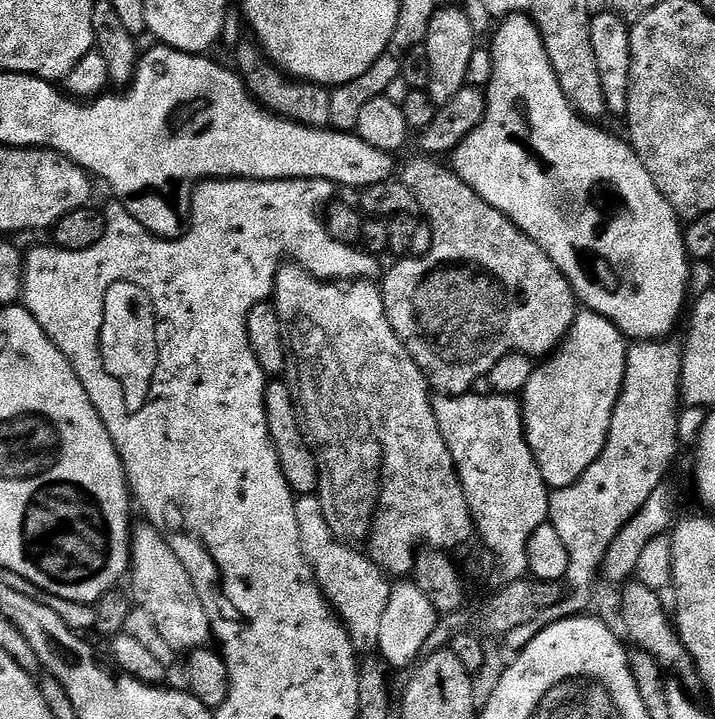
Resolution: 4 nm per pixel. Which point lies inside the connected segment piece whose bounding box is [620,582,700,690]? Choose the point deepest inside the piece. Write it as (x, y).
(641, 611)

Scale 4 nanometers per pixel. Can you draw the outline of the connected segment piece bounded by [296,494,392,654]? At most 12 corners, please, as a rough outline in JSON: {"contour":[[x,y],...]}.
{"contour":[[319,495],[296,501],[300,549],[357,653],[378,649],[389,577],[340,543]]}

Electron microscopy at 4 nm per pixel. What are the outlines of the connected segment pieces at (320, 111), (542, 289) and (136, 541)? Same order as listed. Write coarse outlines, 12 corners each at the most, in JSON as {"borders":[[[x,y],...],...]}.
{"borders":[[[255,43],[235,49],[248,93],[274,116],[330,125],[331,91],[285,76]],[[439,159],[398,179],[432,249],[383,273],[429,385],[544,358],[578,301],[554,261]],[[130,532],[131,599],[177,654],[213,639],[164,535]]]}

